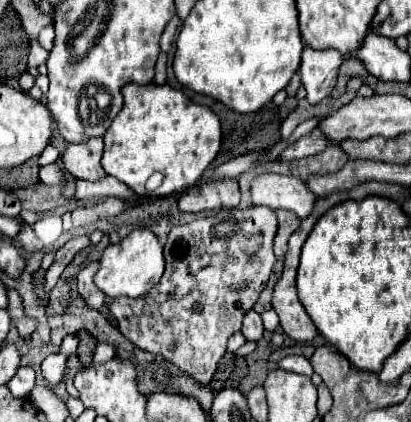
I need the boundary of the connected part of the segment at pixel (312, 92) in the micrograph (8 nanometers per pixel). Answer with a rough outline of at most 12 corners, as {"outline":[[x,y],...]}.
{"outline":[[303,49],[299,73],[309,103],[331,93],[343,57]]}

